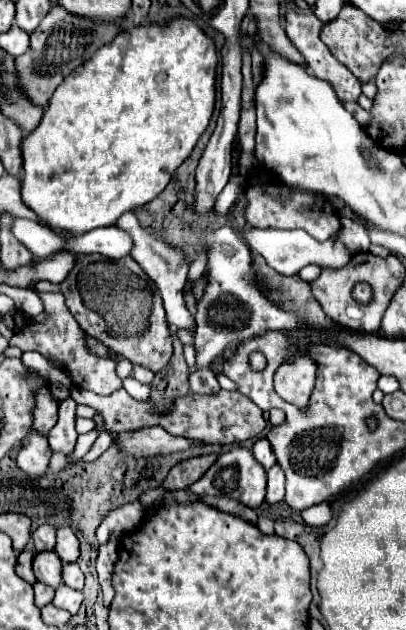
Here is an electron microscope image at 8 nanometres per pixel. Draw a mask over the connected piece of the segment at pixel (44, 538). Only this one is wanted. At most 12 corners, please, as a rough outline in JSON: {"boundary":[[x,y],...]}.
{"boundary":[[38,526],[32,532],[36,550],[52,550],[56,528]]}

